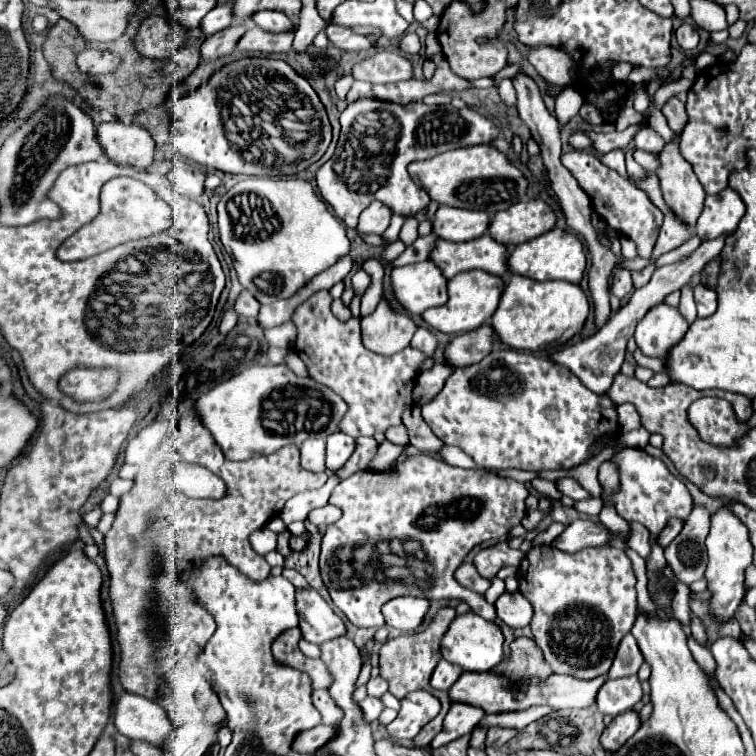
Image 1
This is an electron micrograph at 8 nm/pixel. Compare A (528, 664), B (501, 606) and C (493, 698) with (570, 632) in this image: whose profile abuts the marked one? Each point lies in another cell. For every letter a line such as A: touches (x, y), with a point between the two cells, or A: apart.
A: touches (543, 655)
B: touches (530, 603)
C: touches (579, 678)

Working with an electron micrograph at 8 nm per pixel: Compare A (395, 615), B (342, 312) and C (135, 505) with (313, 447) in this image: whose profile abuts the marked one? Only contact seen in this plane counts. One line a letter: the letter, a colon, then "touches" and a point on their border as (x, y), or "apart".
A: apart
B: apart
C: touches (306, 468)

